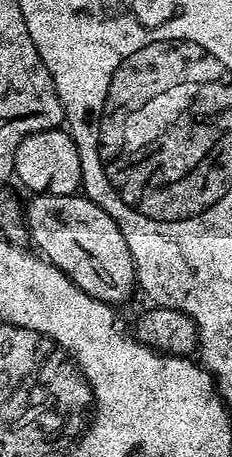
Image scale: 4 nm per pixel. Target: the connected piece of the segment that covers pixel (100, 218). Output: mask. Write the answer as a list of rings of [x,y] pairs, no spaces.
[[[33,195],[23,209],[23,221],[27,226],[27,237],[37,244],[36,252],[51,262],[73,280],[82,291],[94,301],[120,307],[133,289],[138,288],[135,263],[123,239],[123,231],[99,207],[84,195]]]

